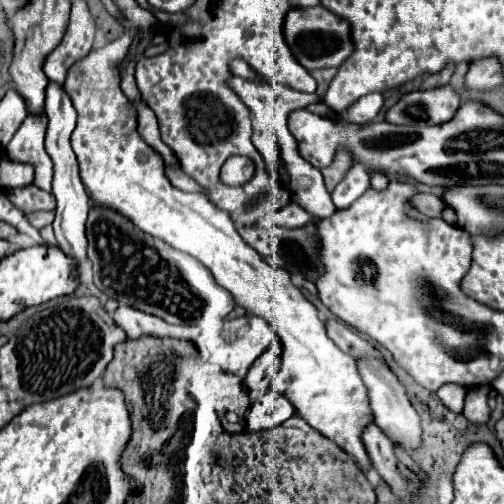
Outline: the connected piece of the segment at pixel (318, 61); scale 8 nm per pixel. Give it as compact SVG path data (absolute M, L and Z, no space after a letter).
M322 5L290 9L284 19L284 37L286 37L286 43L292 49L292 55L296 57L296 61L302 67L306 67L308 71L340 67L342 61L352 53L350 25L346 27L346 21L342 17L334 15L332 11L324 9Z

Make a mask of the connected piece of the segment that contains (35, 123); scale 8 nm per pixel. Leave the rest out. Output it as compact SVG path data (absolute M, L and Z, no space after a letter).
M29 114L14 133L6 151L10 159L28 161L36 167L36 187L50 193L52 191L52 161L44 151L45 133L48 119L43 116Z

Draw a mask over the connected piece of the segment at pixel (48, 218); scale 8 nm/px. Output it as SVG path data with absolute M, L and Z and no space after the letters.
M38 211L38 213L30 213L30 215L28 215L30 223L32 223L34 227L38 227L38 229L50 225L50 223L54 221L54 217L56 217L54 211Z

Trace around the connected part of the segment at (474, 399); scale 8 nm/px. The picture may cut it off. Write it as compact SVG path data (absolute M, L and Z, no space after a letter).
M483 385L472 388L466 395L466 405L464 405L464 415L470 417L472 423L486 423L490 419L490 407L488 407L488 391L491 391L490 385Z

